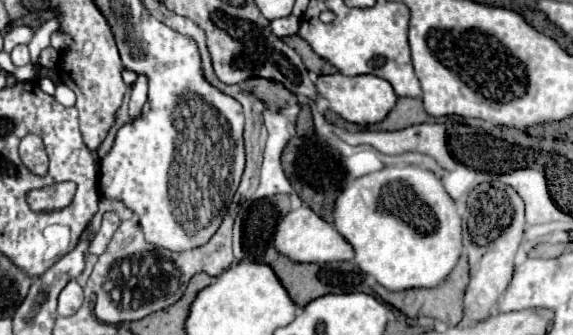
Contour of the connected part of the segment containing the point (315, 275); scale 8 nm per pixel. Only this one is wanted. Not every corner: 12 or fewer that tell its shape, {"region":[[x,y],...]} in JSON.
{"region":[[268,246],[264,262],[304,306],[324,294],[372,292],[350,262],[300,264]]}

